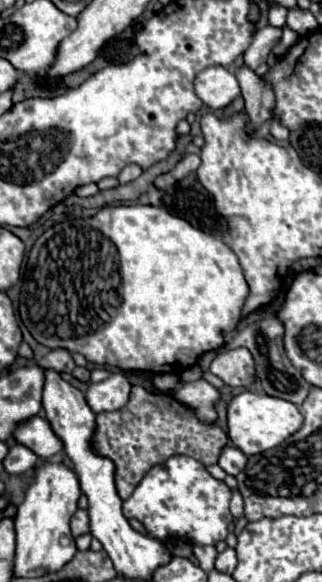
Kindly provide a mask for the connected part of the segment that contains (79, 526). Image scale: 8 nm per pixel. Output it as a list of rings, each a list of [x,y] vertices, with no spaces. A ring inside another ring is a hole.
[[[77,509],[77,513],[73,515],[71,519],[71,533],[73,537],[81,537],[85,533],[89,533],[91,527],[89,527],[89,515],[87,515],[87,509]]]

